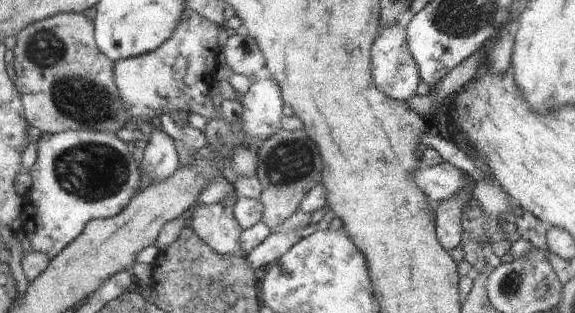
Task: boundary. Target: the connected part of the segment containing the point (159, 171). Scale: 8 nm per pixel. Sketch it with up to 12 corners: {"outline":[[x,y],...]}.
{"outline":[[153,129],[139,169],[165,181],[179,169],[173,138]]}

